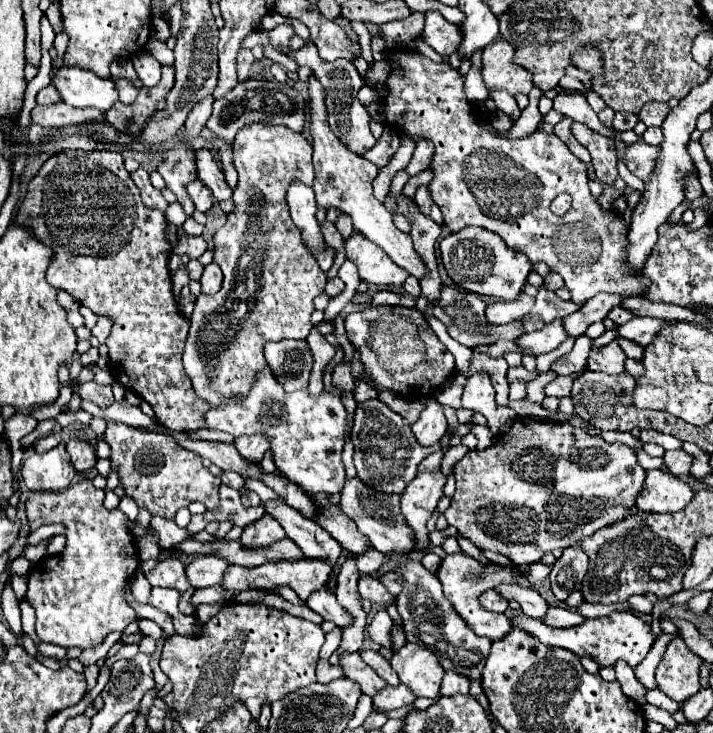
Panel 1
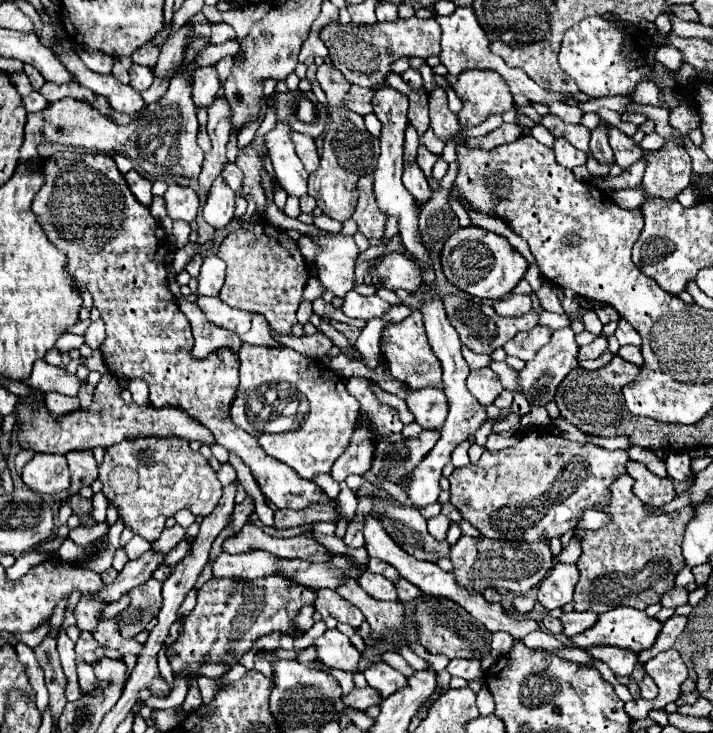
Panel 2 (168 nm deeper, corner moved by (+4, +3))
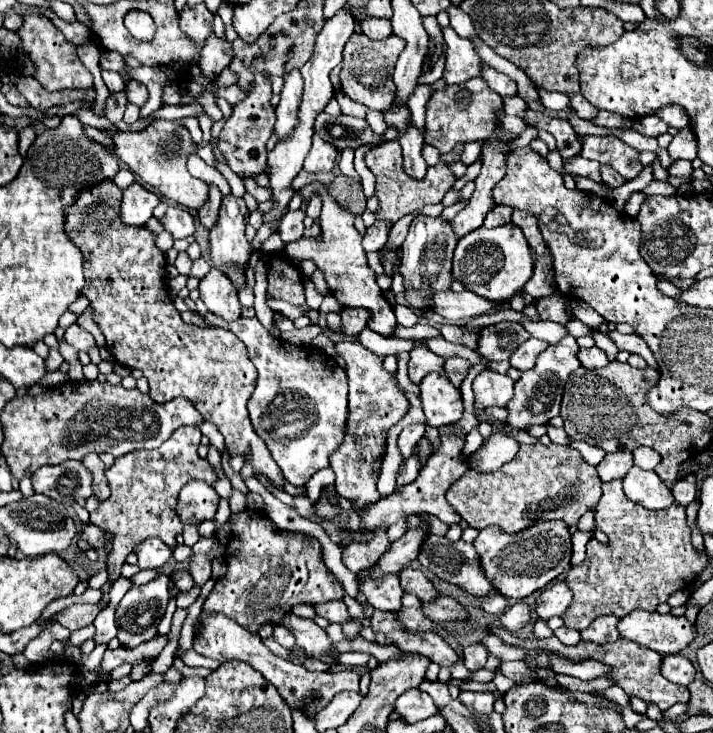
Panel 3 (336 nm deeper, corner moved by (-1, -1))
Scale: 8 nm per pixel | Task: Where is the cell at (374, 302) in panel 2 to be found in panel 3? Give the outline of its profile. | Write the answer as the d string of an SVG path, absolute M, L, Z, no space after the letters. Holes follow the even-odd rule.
M341 309L341 335L357 337L369 321L369 311L363 309Z

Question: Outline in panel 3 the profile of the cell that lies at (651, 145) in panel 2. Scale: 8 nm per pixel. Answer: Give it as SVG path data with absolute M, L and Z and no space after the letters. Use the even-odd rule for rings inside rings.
M689 127L681 129L681 131L673 137L673 141L671 141L671 145L669 145L667 151L669 151L669 155L671 155L673 159L693 161L693 159L697 157L697 141L695 141L693 131L691 131Z

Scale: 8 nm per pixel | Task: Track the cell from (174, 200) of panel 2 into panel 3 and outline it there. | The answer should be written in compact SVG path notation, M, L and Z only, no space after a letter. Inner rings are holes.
M169 207L167 213L161 217L161 223L165 231L173 235L173 239L189 237L195 231L195 221L183 207Z

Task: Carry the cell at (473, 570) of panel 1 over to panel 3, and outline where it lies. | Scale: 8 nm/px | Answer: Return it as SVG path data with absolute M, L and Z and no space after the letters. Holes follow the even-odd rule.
M535 523L535 527L519 531L517 535L509 535L501 531L501 527L487 527L473 545L481 557L485 575L493 581L495 589L509 599L525 599L555 581L565 571L565 557L569 567L573 555L571 533L565 523Z

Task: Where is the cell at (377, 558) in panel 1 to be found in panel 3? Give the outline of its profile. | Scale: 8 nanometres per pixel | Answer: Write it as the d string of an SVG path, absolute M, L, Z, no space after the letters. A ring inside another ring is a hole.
M409 567L409 569L403 569L399 575L401 575L401 587L403 587L403 591L415 593L423 601L431 601L431 599L441 597L439 589L431 583L431 579L423 571Z

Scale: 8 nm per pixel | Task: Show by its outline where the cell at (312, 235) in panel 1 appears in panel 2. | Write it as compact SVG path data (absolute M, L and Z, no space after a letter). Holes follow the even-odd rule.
M278 123L268 135L266 135L266 147L268 155L272 159L272 167L276 171L280 187L290 197L302 197L306 195L306 183L308 173L304 171L300 159L294 153L294 145L290 141L290 127L286 123Z

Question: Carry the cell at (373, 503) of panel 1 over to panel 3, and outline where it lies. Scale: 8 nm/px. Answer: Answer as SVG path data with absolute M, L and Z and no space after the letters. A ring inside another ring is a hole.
M429 535L427 541L423 543L421 547L421 553L419 553L419 563L431 571L435 577L439 577L441 581L447 581L459 589L463 589L465 593L469 593L471 597L479 599L479 597L485 597L489 595L495 587L493 583L485 577L485 571L481 567L481 559L477 559L477 551L471 543L465 543L465 541L449 541L447 537L437 537L437 535Z

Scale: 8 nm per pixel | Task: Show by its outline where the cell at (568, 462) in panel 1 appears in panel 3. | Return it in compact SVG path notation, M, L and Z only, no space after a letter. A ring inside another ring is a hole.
M521 445L515 459L505 463L499 471L479 475L467 471L451 485L447 501L473 529L499 525L507 533L517 533L537 521L565 521L569 527L577 525L581 515L597 505L601 497L601 481L597 467L585 463L577 449L549 445Z

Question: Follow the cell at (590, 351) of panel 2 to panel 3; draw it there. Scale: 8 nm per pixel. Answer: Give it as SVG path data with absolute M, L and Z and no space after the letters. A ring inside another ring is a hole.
M599 347L579 349L577 359L579 359L579 363L583 363L583 367L587 367L587 369L599 369L599 367L605 367L605 365L609 363L605 351L599 349Z

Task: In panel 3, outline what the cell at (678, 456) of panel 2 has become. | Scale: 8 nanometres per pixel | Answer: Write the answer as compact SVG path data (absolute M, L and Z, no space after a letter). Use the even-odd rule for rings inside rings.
M691 479L687 481L677 481L673 485L673 497L675 497L675 505L683 505L687 507L691 501L695 501L695 483Z

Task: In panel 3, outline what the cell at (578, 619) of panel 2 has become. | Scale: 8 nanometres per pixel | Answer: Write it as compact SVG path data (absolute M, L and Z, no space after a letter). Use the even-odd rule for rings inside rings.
M615 615L597 617L587 629L581 631L581 637L585 641L595 641L595 643L611 643L611 641L617 641L619 639L617 623L619 623L619 617L615 617Z

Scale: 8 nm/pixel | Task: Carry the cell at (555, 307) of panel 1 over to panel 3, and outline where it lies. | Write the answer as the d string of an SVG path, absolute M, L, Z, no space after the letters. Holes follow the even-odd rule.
M496 205L491 212L488 213L482 227L492 229L504 225L511 220L513 209L506 205Z

